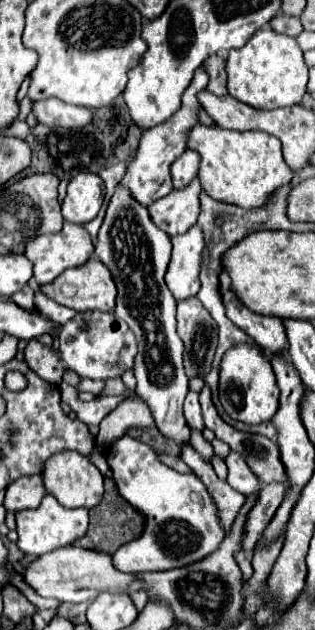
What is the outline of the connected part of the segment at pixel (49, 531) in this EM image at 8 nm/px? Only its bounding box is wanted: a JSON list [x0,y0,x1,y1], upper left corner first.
[17,493,89,557]

